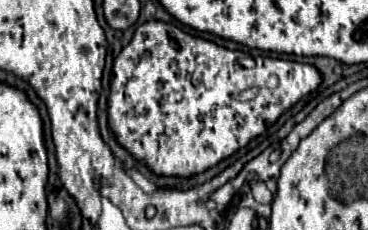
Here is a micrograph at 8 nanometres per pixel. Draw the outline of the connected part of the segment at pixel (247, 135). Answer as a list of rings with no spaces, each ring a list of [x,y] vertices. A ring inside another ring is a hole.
[[[147,21],[139,25],[131,43],[123,47],[113,61],[107,119],[119,145],[123,145],[139,163],[159,177],[193,177],[215,167],[245,147],[251,139],[259,137],[287,109],[315,91],[321,83],[321,75],[313,65],[275,57],[255,57],[257,65],[253,69],[245,69],[233,59],[237,59],[233,51],[199,37],[191,37],[171,23]],[[251,87],[257,89],[255,99],[239,101],[237,93]]]

